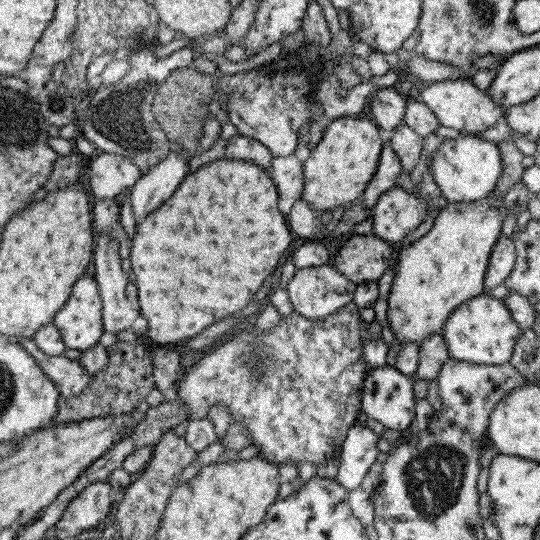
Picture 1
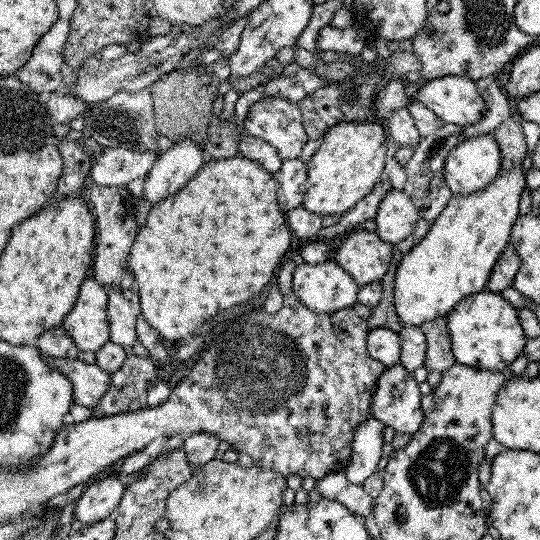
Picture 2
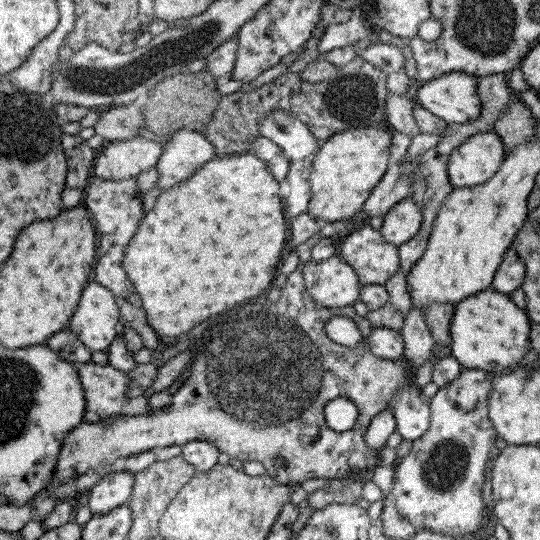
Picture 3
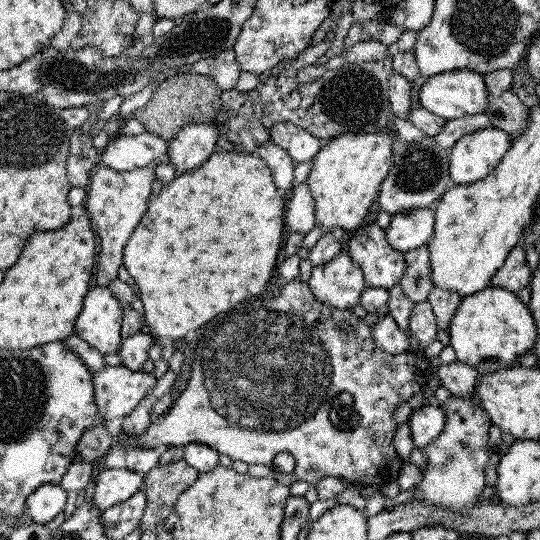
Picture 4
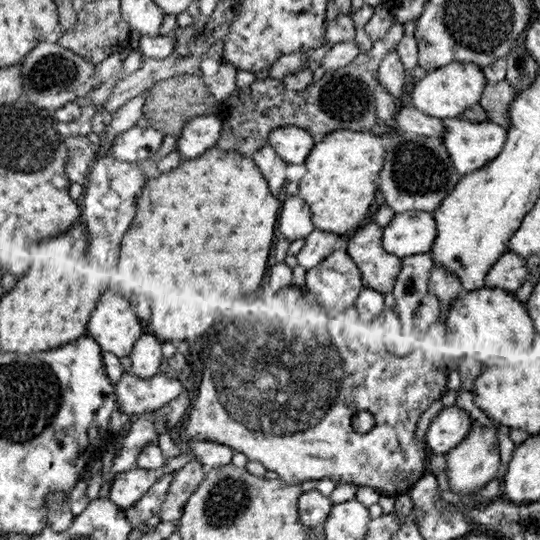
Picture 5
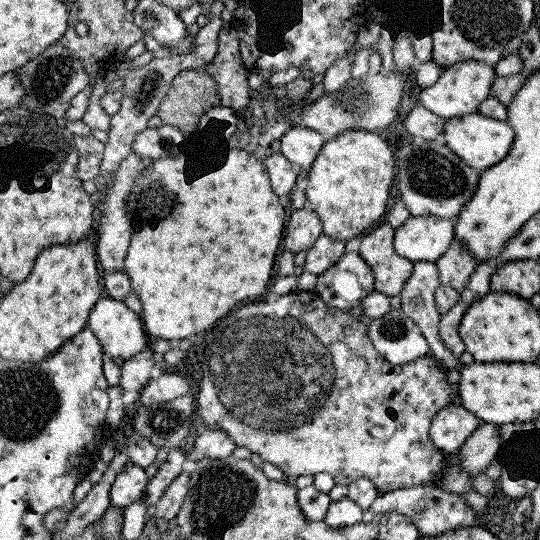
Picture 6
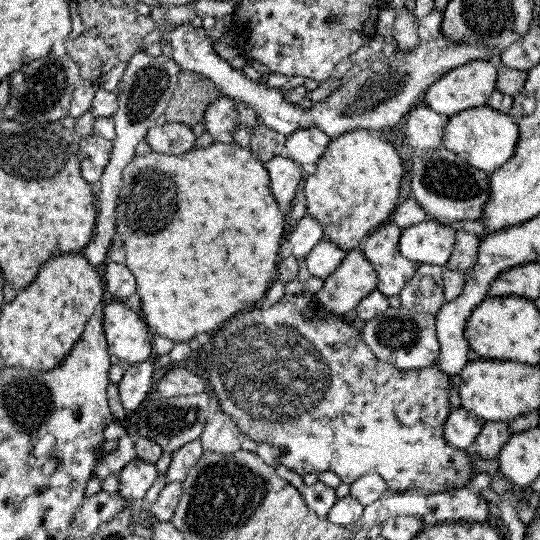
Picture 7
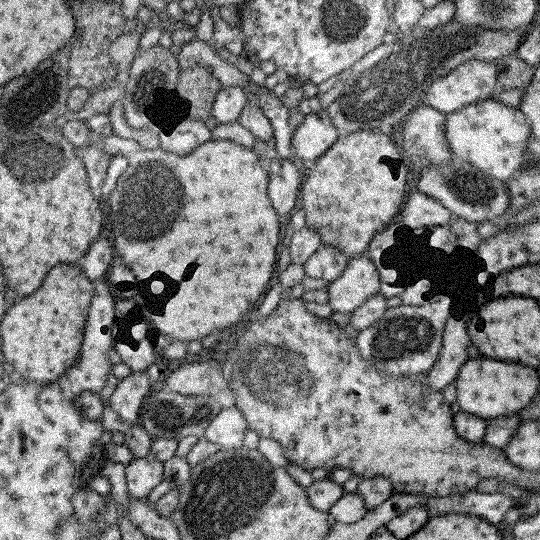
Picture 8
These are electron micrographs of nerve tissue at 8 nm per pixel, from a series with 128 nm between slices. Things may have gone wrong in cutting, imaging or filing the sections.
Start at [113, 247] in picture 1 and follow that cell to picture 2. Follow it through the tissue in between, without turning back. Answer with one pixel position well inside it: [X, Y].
[123, 315]

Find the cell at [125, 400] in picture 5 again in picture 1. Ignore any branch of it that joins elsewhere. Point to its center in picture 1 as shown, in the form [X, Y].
[72, 379]

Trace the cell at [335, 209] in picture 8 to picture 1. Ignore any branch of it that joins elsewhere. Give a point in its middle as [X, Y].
[341, 166]

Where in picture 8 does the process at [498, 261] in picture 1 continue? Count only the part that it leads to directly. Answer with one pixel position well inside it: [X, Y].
[539, 282]

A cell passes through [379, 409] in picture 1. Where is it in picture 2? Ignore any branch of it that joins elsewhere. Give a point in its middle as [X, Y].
[396, 401]

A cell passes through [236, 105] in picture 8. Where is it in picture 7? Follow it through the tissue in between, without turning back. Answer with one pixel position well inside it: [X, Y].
[222, 116]

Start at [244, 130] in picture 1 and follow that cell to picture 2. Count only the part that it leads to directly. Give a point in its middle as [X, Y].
[278, 121]

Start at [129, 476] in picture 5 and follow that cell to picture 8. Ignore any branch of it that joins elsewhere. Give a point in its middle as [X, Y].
[143, 475]

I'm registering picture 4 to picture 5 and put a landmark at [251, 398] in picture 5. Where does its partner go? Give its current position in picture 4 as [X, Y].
[244, 397]

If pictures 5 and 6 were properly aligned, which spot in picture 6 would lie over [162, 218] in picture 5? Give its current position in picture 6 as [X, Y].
[169, 219]

